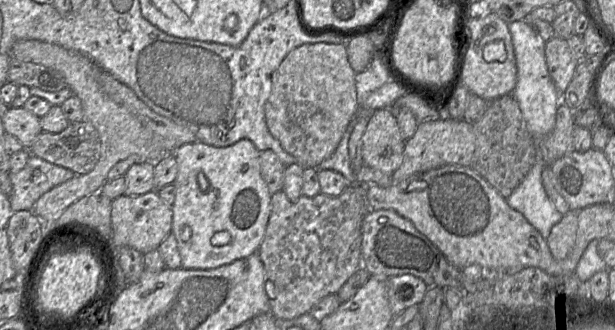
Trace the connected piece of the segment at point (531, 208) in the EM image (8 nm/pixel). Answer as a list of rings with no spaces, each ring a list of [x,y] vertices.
[[[537,151],[536,162],[506,201],[547,239],[552,227],[562,219],[563,214],[555,208],[543,187],[542,172],[545,167]]]

